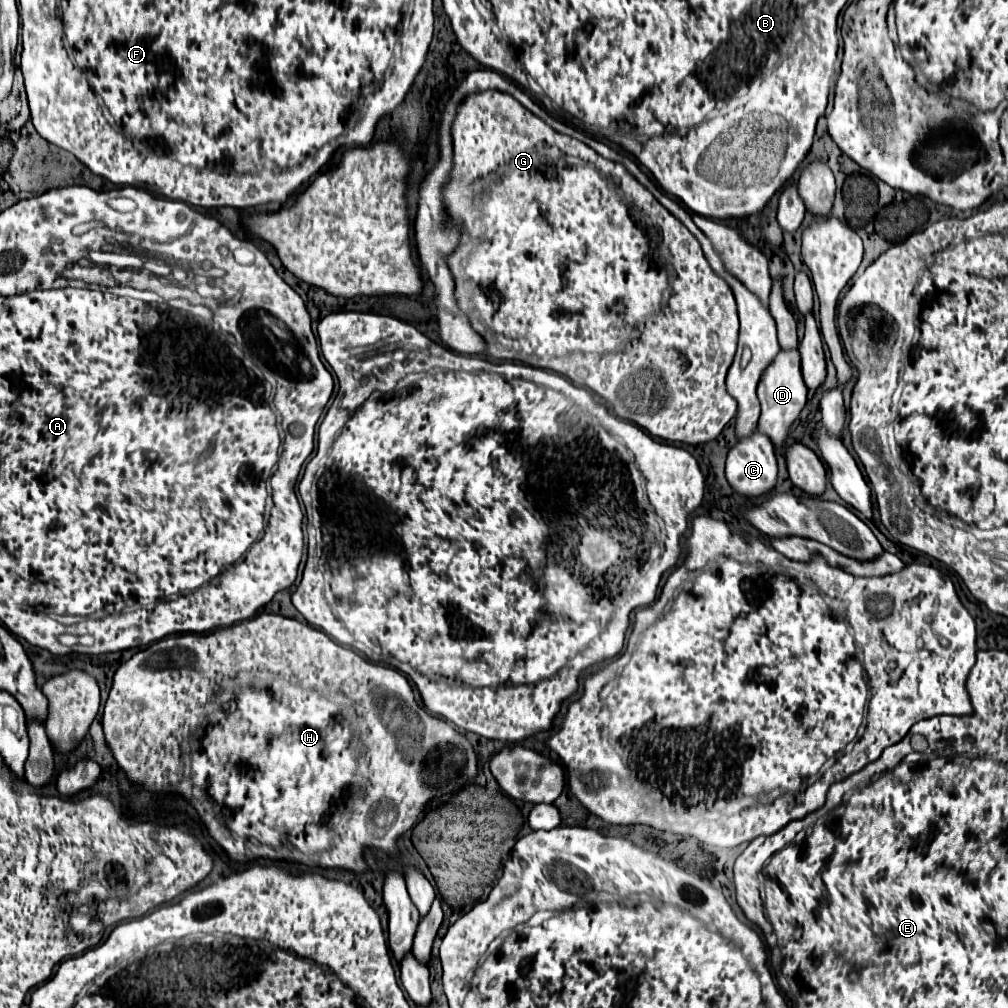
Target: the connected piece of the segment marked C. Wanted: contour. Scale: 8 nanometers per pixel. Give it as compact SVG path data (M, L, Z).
M758 428L730 448L726 478L740 496L766 494L778 476L774 446Z

